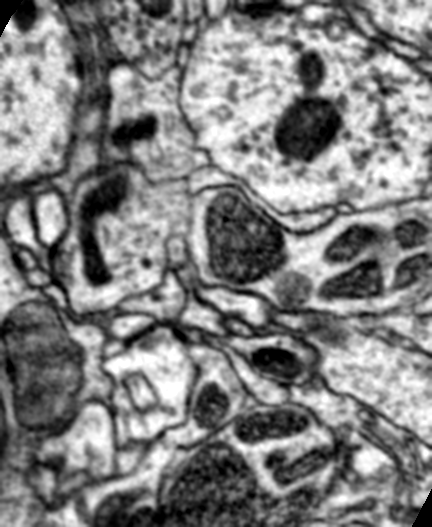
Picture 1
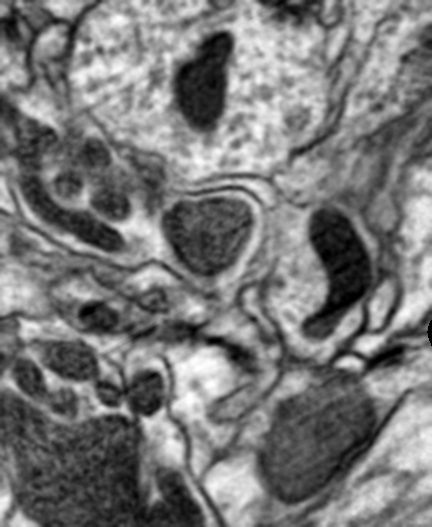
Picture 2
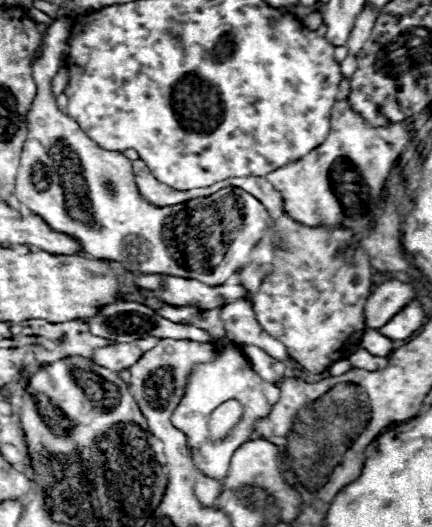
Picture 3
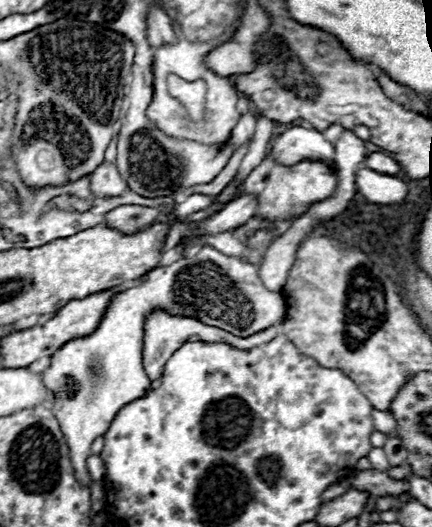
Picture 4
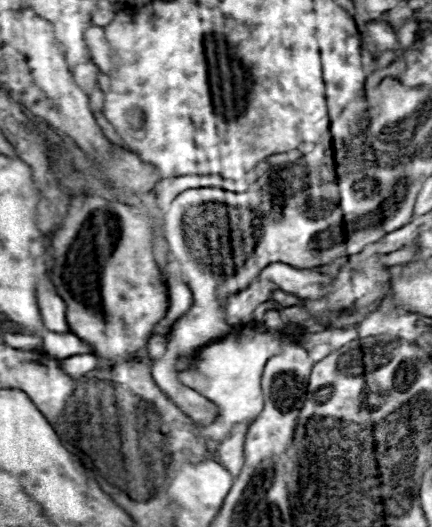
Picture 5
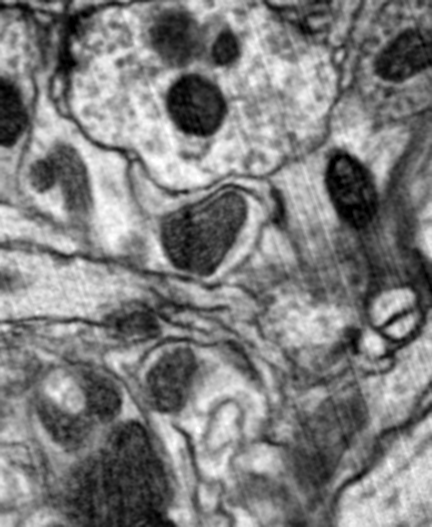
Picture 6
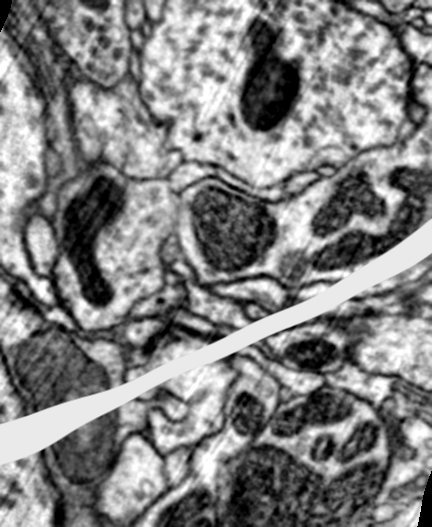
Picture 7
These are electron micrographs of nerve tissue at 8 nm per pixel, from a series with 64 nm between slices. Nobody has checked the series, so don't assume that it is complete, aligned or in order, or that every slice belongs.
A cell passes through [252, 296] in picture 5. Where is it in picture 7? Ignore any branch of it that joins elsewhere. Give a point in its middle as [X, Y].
[218, 311]

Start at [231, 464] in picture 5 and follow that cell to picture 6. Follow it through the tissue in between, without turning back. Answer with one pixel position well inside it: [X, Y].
[208, 497]

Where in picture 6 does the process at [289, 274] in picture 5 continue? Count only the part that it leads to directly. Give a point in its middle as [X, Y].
[193, 295]

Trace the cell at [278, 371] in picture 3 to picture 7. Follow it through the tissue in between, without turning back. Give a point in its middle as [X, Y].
[137, 334]

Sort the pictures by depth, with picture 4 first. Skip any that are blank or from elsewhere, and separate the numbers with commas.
4, 6, 3, 1, 7, 2, 5

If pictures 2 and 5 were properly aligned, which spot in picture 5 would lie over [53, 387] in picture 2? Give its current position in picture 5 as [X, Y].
[378, 387]

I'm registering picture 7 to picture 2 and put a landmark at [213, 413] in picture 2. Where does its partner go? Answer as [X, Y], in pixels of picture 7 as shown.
[179, 413]

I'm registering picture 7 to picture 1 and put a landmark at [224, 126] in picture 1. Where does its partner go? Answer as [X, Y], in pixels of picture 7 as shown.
[190, 116]

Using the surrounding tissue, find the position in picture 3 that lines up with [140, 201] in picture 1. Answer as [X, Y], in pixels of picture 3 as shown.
[312, 243]

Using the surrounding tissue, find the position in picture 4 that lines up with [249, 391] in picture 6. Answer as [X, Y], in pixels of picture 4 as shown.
[221, 132]

